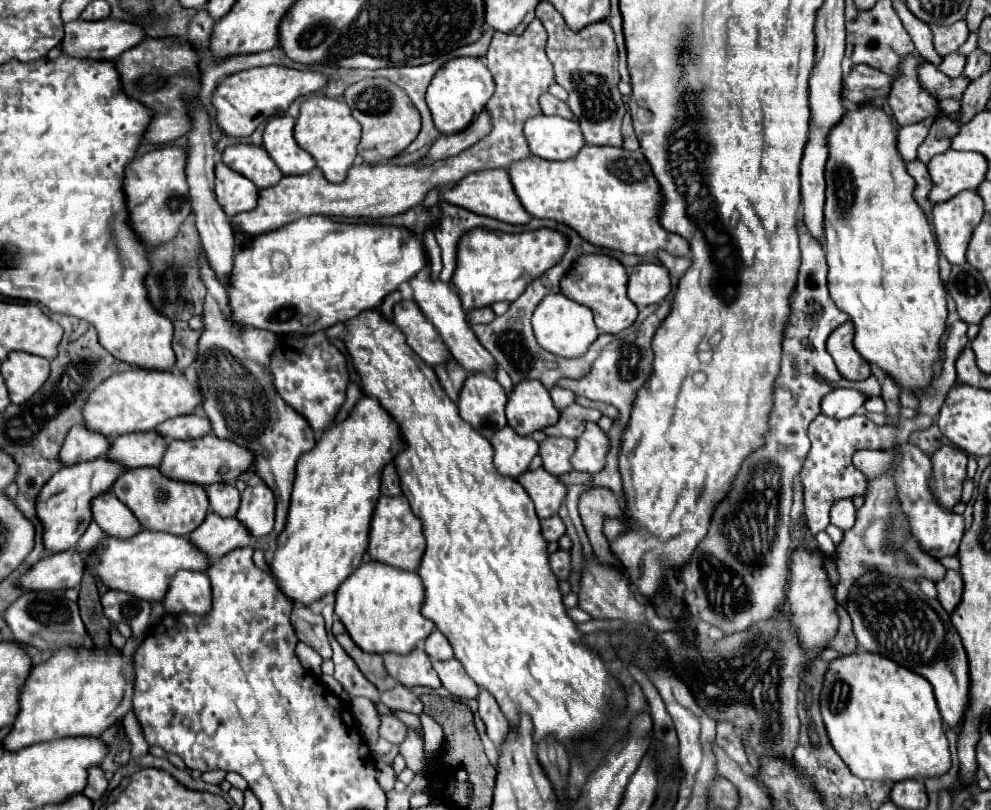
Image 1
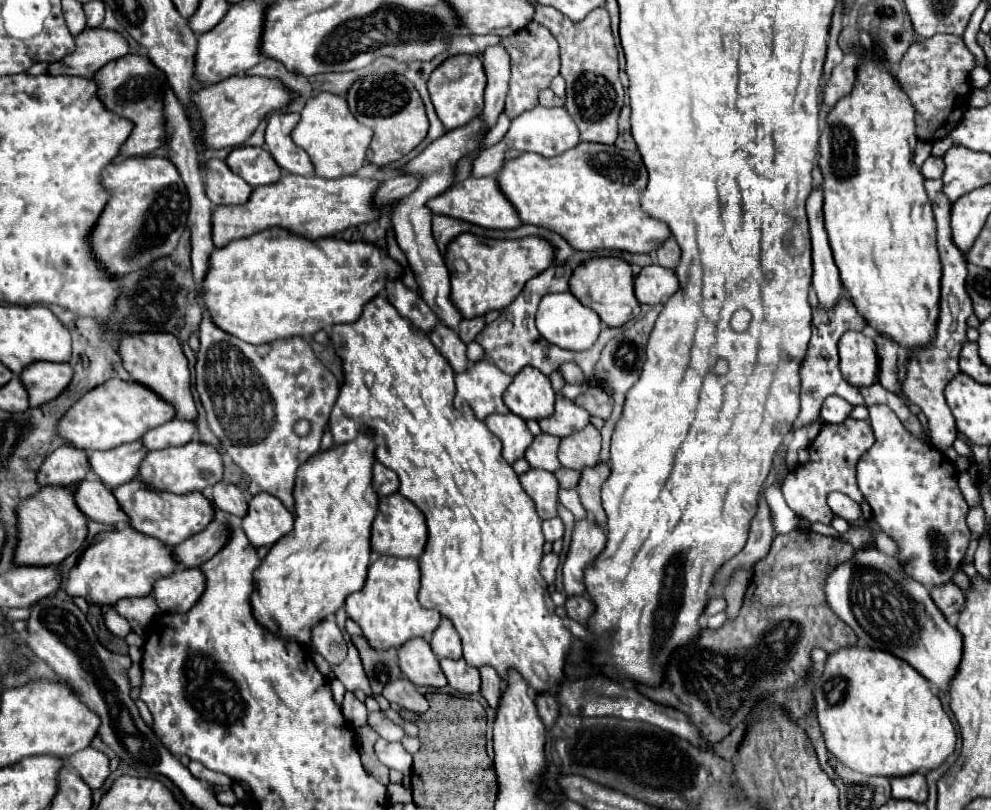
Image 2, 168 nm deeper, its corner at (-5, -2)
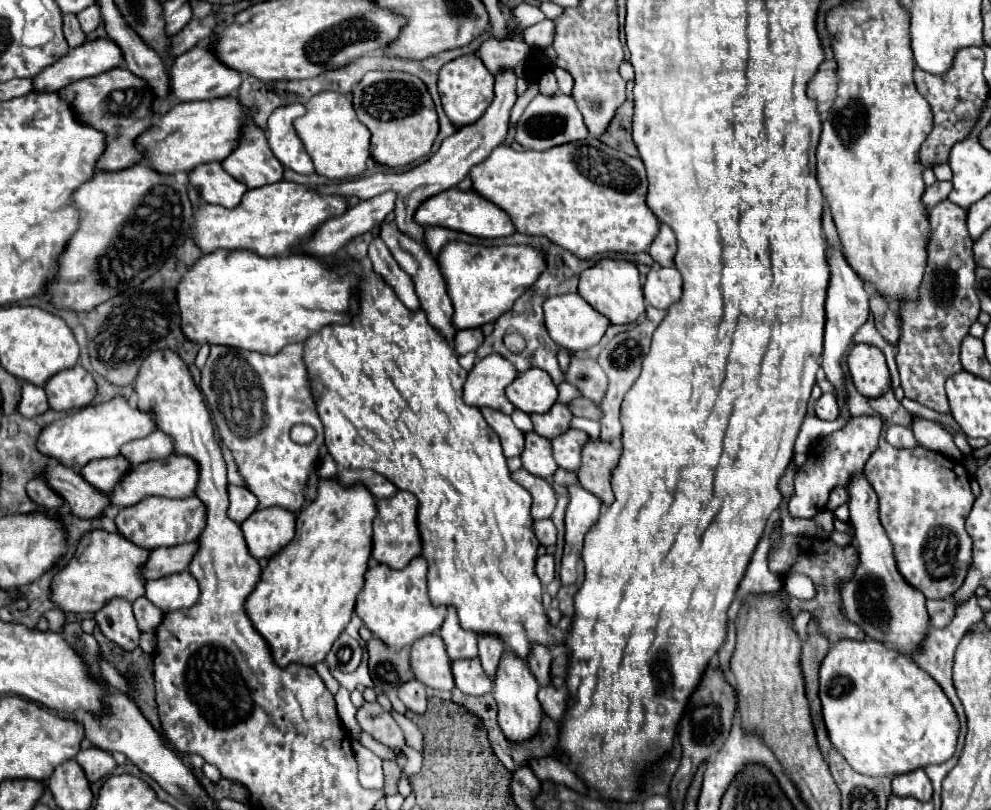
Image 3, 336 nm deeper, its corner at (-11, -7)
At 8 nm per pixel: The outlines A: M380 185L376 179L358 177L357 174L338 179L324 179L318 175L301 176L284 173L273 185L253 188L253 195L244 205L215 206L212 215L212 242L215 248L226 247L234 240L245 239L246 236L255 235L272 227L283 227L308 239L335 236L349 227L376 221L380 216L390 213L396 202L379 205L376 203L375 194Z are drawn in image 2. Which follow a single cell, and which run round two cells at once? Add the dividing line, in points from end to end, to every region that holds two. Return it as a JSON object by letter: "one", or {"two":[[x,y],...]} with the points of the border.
{"A":"one"}

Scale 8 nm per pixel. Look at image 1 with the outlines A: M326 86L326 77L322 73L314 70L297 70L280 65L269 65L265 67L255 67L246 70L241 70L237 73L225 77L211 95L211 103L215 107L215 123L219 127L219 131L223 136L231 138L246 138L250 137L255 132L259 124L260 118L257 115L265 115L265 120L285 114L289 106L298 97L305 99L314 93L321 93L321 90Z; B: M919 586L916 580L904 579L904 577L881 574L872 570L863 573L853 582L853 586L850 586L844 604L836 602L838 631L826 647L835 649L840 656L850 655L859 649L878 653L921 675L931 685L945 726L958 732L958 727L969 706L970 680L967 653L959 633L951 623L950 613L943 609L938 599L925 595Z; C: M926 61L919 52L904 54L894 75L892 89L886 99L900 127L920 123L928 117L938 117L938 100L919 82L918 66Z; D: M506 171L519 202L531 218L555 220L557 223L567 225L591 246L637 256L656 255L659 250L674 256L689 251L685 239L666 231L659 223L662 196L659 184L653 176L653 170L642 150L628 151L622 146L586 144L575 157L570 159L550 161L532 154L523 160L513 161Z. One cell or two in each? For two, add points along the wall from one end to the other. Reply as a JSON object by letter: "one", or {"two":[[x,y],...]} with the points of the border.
{"A":"one","B":{"two":[[844,604],[844,609],[851,622],[853,636],[859,648]]},"C":"one","D":"one"}

